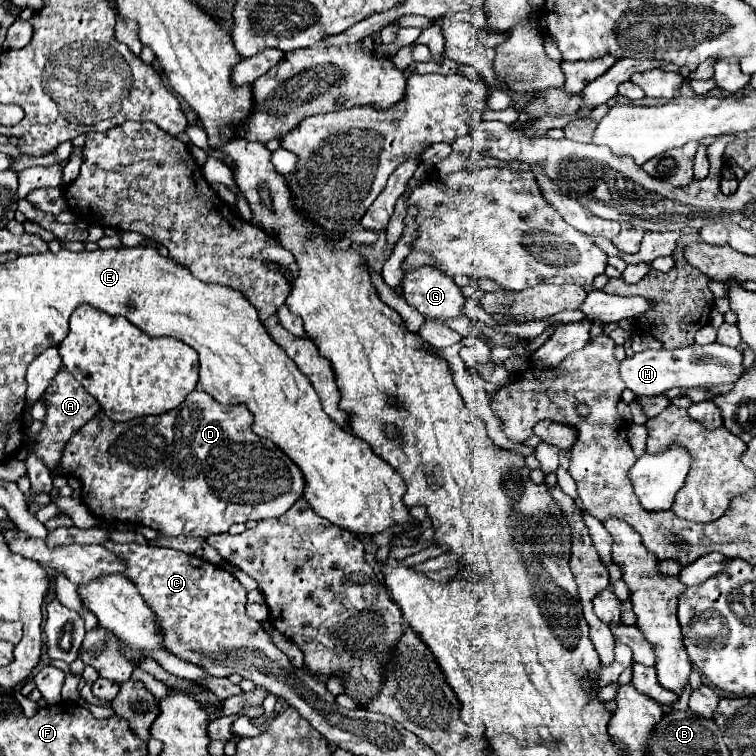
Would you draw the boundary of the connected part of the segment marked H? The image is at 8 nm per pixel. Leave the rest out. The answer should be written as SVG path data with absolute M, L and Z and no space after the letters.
M722 344L688 346L678 350L644 350L620 362L620 378L636 396L658 396L670 388L732 384L742 376L742 352Z

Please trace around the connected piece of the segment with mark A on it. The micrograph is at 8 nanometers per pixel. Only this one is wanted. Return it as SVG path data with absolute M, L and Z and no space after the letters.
M62 368L50 382L48 390L46 390L46 400L48 400L48 406L46 406L46 420L44 420L44 426L42 426L42 432L36 436L36 438L26 438L26 444L36 440L38 446L36 446L36 454L44 460L44 464L50 468L50 472L54 472L54 468L58 466L60 462L60 452L64 448L64 444L70 440L72 432L76 432L78 428L82 428L98 410L100 410L100 404L82 388L80 382L76 382L72 378L72 374Z

